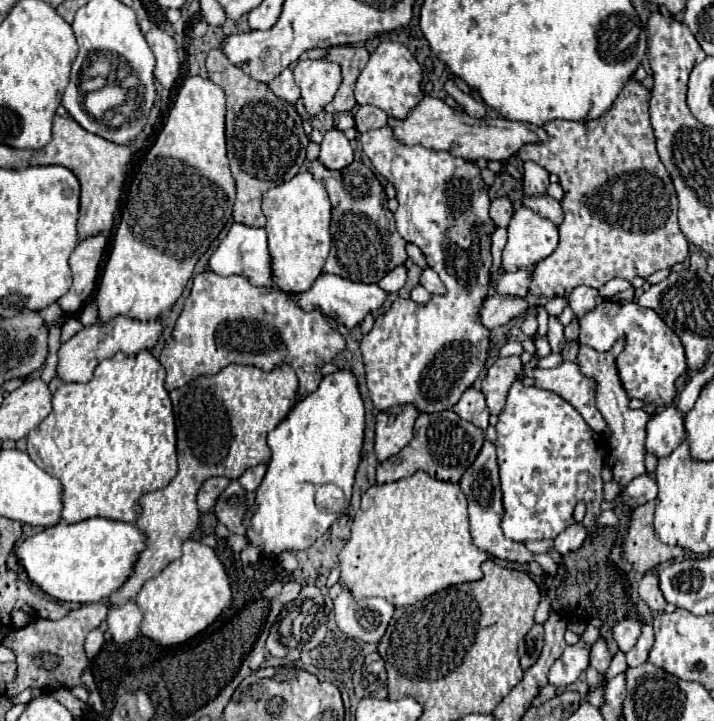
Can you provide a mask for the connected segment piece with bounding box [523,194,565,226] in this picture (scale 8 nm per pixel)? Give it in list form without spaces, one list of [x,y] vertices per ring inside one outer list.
[[[543,194],[543,196],[535,196],[535,198],[523,198],[523,204],[529,206],[531,210],[535,210],[539,216],[549,218],[551,222],[555,222],[557,226],[563,222],[563,208],[557,200],[553,200],[551,196]]]

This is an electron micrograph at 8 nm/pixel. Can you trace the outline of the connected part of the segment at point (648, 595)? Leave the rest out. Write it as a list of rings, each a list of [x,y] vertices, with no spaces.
[[[645,574],[641,584],[639,584],[639,596],[647,602],[647,606],[655,612],[663,612],[665,608],[665,598],[659,588],[659,578],[655,574]]]

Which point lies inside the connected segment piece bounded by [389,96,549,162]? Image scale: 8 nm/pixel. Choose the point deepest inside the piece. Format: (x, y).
(433, 124)

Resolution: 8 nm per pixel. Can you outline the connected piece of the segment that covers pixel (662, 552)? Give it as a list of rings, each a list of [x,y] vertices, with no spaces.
[[[647,502],[633,510],[629,518],[629,530],[623,540],[623,554],[633,566],[633,570],[645,574],[647,570],[653,570],[655,566],[685,558],[685,550],[679,546],[669,546],[657,540],[653,530],[653,512],[657,502]]]

